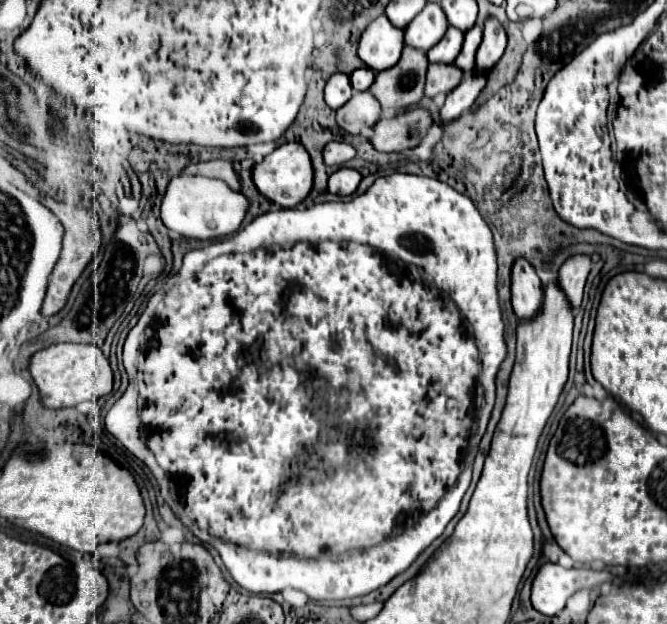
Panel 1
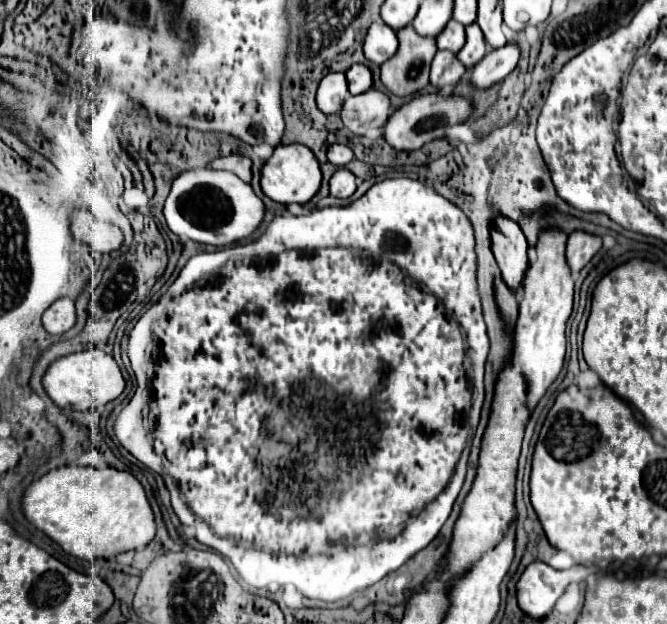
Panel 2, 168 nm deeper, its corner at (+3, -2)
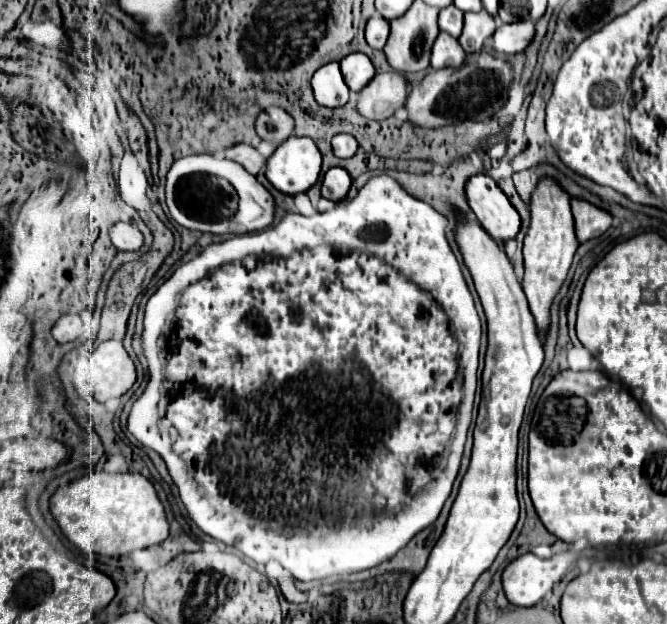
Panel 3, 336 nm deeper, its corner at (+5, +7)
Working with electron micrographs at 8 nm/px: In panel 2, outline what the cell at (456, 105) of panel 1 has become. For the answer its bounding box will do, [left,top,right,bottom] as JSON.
[473,43,519,89]

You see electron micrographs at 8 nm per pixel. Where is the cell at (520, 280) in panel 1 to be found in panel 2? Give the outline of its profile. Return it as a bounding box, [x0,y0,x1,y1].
[491,215,527,291]

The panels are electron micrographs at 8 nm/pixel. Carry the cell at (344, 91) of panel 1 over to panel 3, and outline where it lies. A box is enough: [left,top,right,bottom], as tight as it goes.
[313,62,349,106]

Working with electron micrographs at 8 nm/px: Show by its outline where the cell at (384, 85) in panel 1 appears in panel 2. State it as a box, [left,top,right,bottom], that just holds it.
[381,25,437,95]

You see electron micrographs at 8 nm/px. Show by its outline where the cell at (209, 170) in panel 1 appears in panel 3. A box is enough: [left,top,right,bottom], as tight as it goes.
[223,144,265,176]

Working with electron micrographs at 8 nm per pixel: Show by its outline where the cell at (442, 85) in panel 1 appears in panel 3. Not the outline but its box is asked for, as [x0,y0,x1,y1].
[431,32,465,70]

